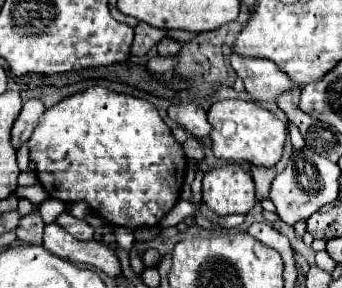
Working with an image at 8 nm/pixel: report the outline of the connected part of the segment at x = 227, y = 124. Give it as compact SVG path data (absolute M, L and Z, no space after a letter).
M227 99L213 103L209 109L209 123L213 125L211 141L213 141L213 153L219 159L225 161L249 161L253 165L273 167L283 153L287 127L277 115L265 107L261 107L255 101L243 101L243 99Z

